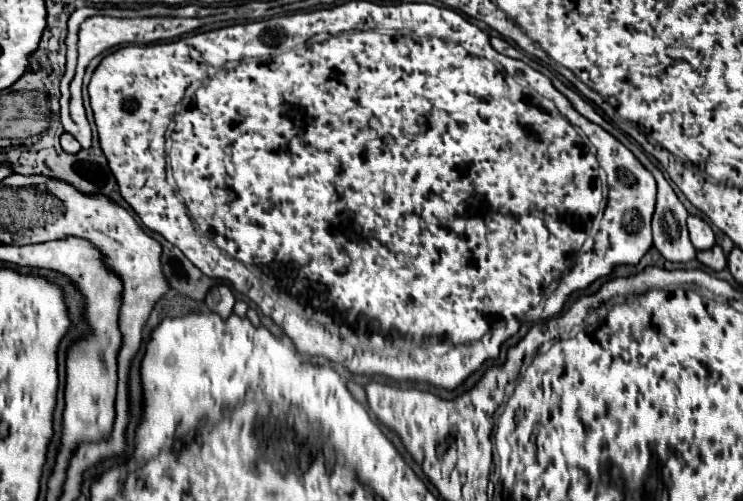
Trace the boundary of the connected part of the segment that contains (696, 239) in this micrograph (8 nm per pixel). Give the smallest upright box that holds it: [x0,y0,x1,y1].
[687,216,715,250]

